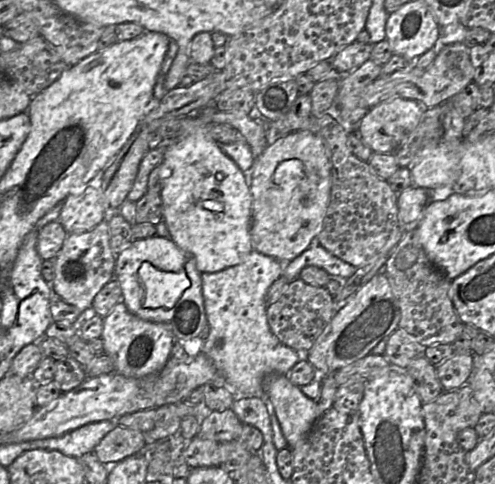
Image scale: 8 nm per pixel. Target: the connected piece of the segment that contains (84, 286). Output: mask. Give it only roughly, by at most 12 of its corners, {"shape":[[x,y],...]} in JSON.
{"shape":[[108,218],[68,234],[52,289],[81,313],[114,279]]}

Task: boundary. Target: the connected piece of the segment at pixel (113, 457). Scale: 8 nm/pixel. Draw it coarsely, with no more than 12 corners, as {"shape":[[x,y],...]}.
{"shape":[[115,424],[93,452],[117,463],[145,446],[142,432]]}

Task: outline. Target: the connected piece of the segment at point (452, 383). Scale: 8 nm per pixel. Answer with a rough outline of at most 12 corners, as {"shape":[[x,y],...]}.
{"shape":[[454,353],[436,365],[444,392],[468,383],[474,355]]}

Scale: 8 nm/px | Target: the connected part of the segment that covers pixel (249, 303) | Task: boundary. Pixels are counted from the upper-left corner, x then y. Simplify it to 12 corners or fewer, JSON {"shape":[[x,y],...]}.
{"shape":[[254,249],[201,274],[201,353],[234,399],[267,400],[264,379],[303,353],[269,327],[282,263]]}

